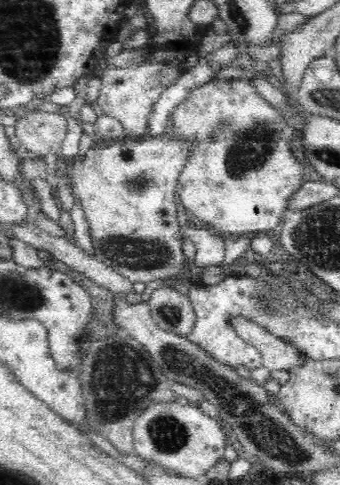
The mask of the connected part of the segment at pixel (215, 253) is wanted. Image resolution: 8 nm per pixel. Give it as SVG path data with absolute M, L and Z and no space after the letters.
M191 219L190 222L193 225L184 229L184 233L193 241L195 248L197 248L197 255L195 255L197 270L202 273L203 267L209 267L209 265L221 266L225 253L227 253L223 240L211 235L197 221Z

